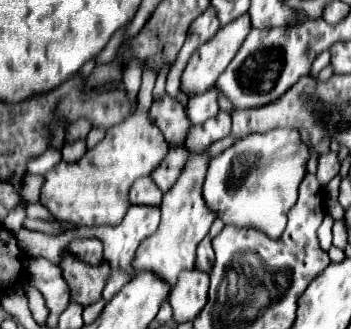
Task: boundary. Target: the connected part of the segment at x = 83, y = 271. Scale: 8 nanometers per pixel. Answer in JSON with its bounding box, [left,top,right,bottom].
[60,252,110,306]

